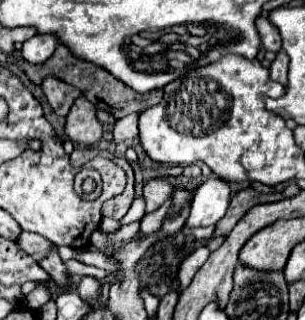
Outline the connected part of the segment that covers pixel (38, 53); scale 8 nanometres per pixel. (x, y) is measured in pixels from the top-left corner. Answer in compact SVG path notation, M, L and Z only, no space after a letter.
M34 35L32 39L28 39L22 45L22 57L24 61L28 61L30 65L38 65L44 63L46 59L50 59L52 53L56 49L56 37L54 35Z

